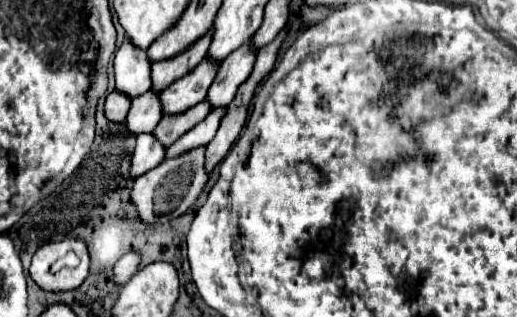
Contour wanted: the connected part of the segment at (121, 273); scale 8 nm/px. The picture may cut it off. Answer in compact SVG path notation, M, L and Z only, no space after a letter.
M130 251L126 253L116 265L114 265L114 281L118 285L124 285L136 271L140 265L140 253L138 251Z

